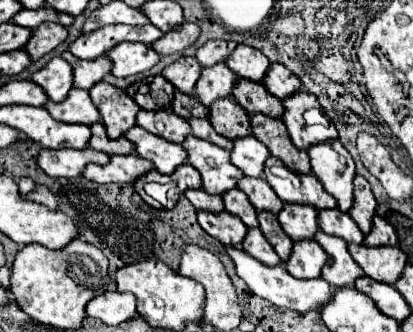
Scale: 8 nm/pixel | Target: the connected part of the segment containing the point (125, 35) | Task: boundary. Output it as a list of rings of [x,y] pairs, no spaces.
[[[107,24],[105,28],[93,30],[89,34],[81,34],[75,42],[69,44],[69,52],[81,60],[93,60],[99,56],[105,56],[105,52],[119,42],[141,42],[151,46],[155,40],[159,40],[163,32],[155,28],[153,24],[145,24],[139,28],[131,28],[125,24]]]

